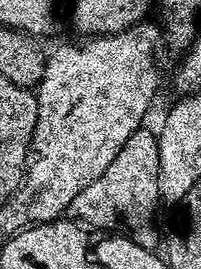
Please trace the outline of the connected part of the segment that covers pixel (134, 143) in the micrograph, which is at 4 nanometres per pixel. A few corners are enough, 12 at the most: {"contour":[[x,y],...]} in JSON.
{"contour":[[141,127],[68,213],[155,250],[158,137]]}

